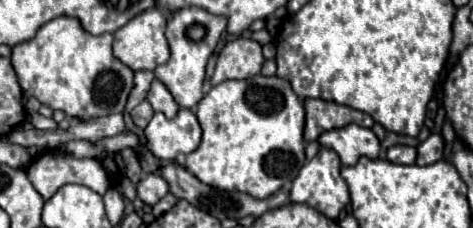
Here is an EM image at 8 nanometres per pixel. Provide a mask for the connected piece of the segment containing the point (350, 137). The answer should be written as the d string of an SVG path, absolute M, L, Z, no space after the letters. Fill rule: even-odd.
M355 123L321 133L317 143L321 147L335 149L343 165L355 165L357 159L363 155L373 157L373 159L379 155L379 139L375 137L375 133Z

